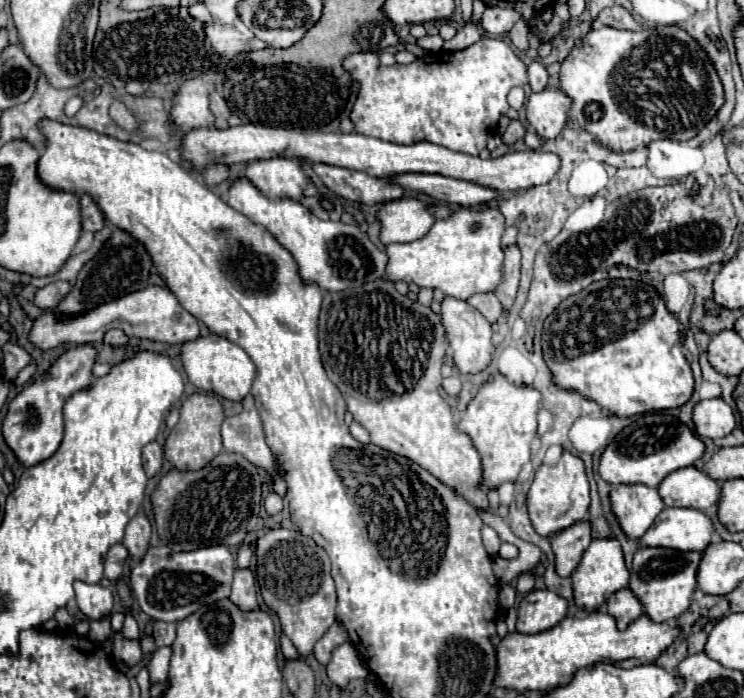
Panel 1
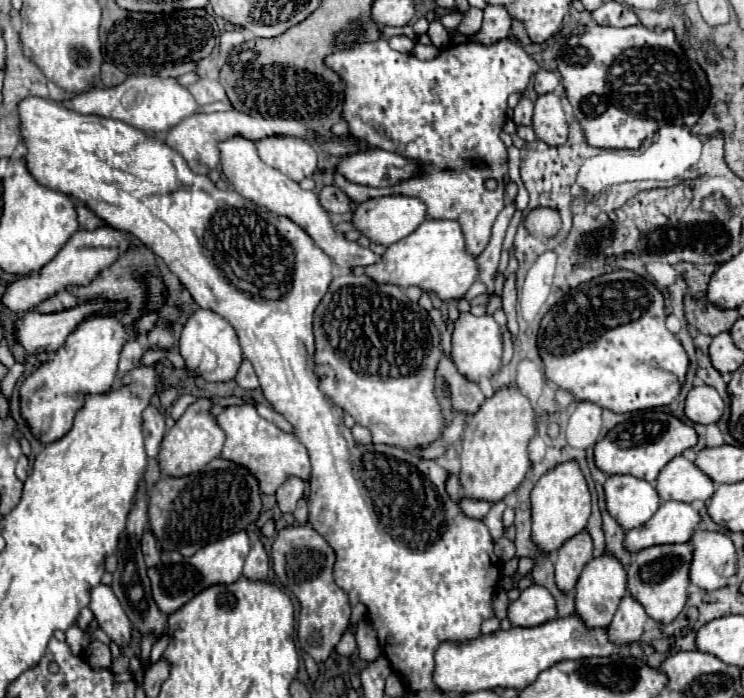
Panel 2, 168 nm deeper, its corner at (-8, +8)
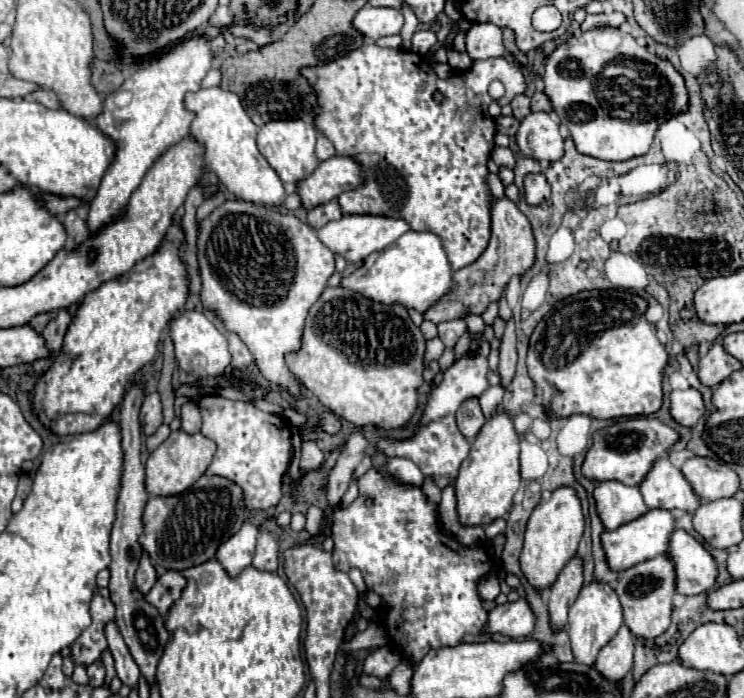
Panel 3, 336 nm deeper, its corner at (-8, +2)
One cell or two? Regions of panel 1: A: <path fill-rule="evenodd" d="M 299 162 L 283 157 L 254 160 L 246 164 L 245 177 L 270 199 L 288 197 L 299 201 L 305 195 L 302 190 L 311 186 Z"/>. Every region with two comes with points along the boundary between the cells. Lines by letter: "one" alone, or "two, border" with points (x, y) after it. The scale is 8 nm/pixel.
A: one

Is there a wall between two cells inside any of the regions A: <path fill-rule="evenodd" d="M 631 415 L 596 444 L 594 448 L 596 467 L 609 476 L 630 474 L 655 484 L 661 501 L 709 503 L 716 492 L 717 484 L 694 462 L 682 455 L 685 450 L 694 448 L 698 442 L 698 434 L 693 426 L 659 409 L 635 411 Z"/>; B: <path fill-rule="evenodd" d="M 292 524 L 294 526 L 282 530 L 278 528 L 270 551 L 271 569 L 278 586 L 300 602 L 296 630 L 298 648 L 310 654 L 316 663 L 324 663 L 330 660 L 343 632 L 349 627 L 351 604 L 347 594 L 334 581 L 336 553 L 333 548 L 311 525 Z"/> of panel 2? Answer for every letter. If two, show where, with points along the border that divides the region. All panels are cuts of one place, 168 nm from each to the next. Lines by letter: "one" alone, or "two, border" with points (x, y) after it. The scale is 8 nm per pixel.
A: two, border (681, 455), (676, 455), (659, 472), (655, 483)
B: one

